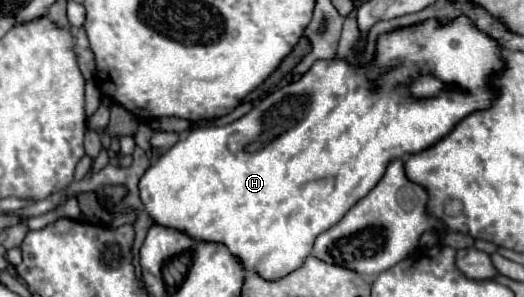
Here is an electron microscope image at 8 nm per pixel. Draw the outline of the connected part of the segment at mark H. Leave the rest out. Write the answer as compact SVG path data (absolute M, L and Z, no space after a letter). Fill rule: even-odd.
M456 16L450 22L442 24L436 18L412 24L412 26L404 26L404 28L396 28L392 32L380 34L376 38L376 56L370 64L366 66L352 66L346 60L334 58L334 60L318 60L312 64L312 68L298 80L292 82L272 94L268 94L258 106L254 106L246 116L242 116L240 120L226 124L226 126L208 126L208 128L196 128L190 130L186 136L180 138L178 144L174 144L170 150L166 150L140 178L140 198L142 204L146 206L146 212L152 216L152 222L162 224L162 226L170 226L176 230L182 230L186 234L190 234L196 240L202 242L222 242L230 248L230 252L234 256L238 256L242 260L242 266L248 272L256 272L266 280L278 280L290 272L294 272L296 268L300 268L300 264L304 264L304 260L308 258L308 254L312 252L312 244L316 240L316 236L320 232L326 232L328 228L332 228L360 198L364 198L382 178L386 166L402 156L408 154L416 154L422 152L426 148L430 148L432 144L436 144L438 140L442 140L464 116L468 116L470 112L476 110L484 110L492 106L492 100L496 98L496 92L492 88L490 78L498 72L504 70L504 58L500 56L500 42L496 38L492 38L486 32L480 32L476 28L476 24L466 18L466 16ZM424 66L428 68L426 72L432 74L434 78L438 78L446 90L444 96L434 96L434 98L414 98L406 88L412 84L412 74L414 72L424 72Z

